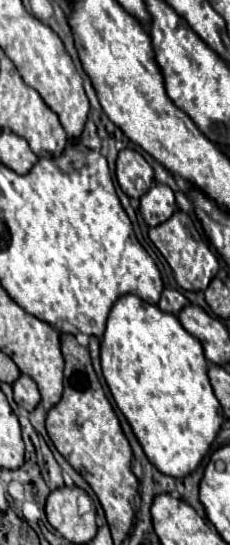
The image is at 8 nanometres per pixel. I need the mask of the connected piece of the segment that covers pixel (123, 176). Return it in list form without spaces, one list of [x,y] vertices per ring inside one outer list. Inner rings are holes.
[[[122,149],[118,153],[118,161],[116,161],[116,179],[118,179],[118,185],[120,189],[128,195],[128,197],[134,197],[138,199],[142,195],[142,191],[138,191],[134,187],[136,179],[142,179],[148,187],[152,183],[152,177],[154,171],[152,167],[148,165],[148,161],[134,149]]]

